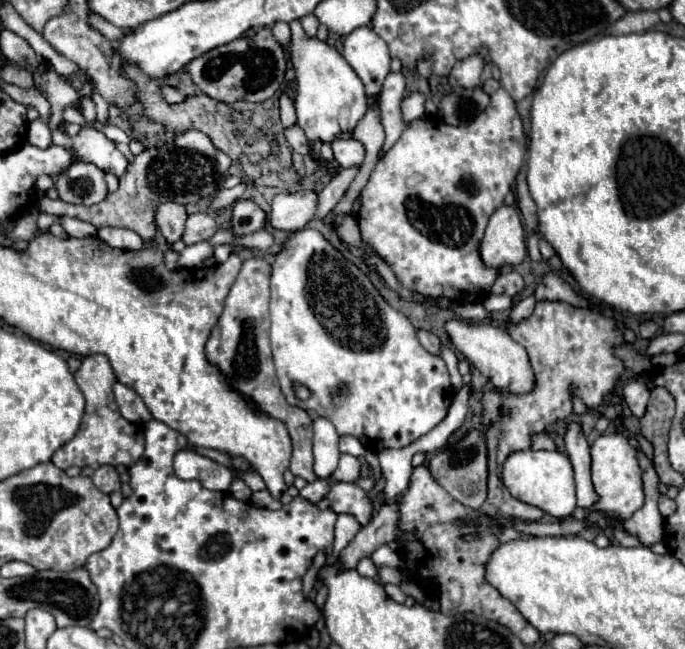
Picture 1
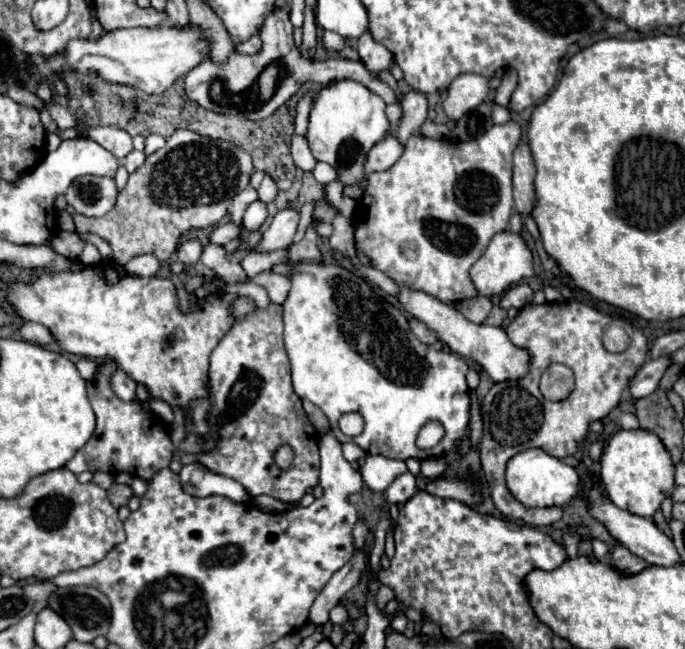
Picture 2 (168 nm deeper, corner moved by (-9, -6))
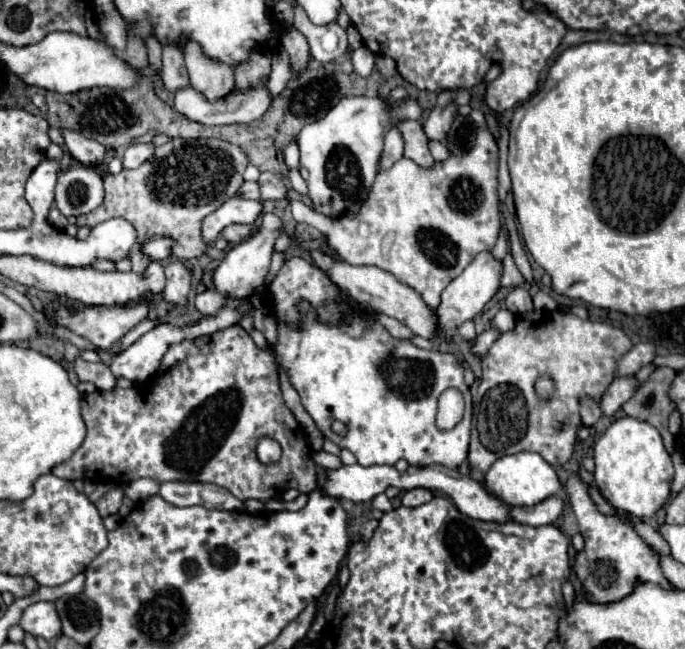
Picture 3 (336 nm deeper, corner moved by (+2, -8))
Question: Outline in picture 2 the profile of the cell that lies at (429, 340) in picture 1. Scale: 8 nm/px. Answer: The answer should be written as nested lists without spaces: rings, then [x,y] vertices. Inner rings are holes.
[[[410,318],[408,324],[410,324],[410,330],[416,334],[416,338],[418,338],[420,342],[424,342],[424,344],[434,344],[434,342],[436,342],[436,334],[434,334],[426,324],[422,324],[420,320]]]

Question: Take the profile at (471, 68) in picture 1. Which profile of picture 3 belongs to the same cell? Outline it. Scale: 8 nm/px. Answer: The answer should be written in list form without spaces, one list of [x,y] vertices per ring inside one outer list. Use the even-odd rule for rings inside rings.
[[[443,90],[437,96],[437,104],[435,108],[429,112],[423,130],[427,134],[427,138],[431,140],[445,140],[455,116],[457,116],[457,104],[455,104],[457,92],[453,90]]]

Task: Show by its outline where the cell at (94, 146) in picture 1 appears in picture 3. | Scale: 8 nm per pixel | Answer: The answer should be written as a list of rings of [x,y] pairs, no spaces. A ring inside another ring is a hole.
[[[131,144],[123,152],[121,162],[123,162],[123,168],[139,168],[151,156],[153,156],[153,146],[151,144]]]

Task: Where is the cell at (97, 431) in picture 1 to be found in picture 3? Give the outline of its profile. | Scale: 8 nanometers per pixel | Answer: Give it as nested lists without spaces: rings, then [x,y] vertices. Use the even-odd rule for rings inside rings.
[[[231,326],[221,330],[219,334],[209,334],[195,338],[193,342],[171,346],[161,360],[157,376],[147,386],[147,396],[141,396],[141,390],[135,386],[127,389],[115,388],[111,392],[97,390],[95,394],[87,394],[81,400],[81,416],[87,424],[87,436],[83,444],[69,460],[57,464],[51,470],[55,476],[65,480],[93,480],[93,472],[99,472],[107,478],[121,478],[121,484],[127,484],[135,478],[155,478],[159,482],[203,480],[227,488],[239,500],[255,498],[263,502],[271,498],[281,498],[281,494],[289,488],[295,488],[303,494],[309,494],[317,488],[319,468],[311,460],[309,444],[301,424],[283,402],[279,386],[279,366],[273,356],[273,346],[261,350],[241,326]],[[263,436],[275,438],[281,444],[283,456],[279,462],[259,462],[255,454],[255,442]]]

